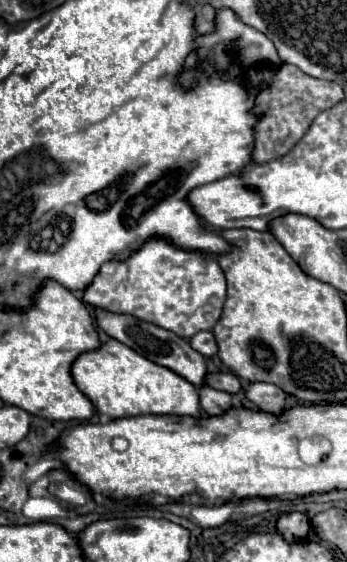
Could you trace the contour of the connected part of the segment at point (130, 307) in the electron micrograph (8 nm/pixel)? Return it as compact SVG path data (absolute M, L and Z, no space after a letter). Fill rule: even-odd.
M150 238L126 262L106 262L94 282L84 290L84 302L106 312L130 314L142 322L150 322L164 330L170 330L180 338L192 338L200 330L212 330L214 324L220 320L222 306L226 302L226 280L222 268L214 258L176 250L170 242L164 242L162 238Z

